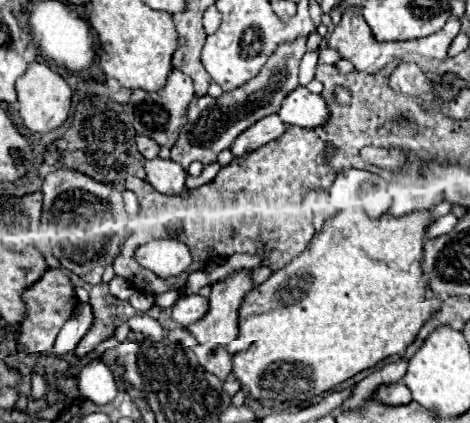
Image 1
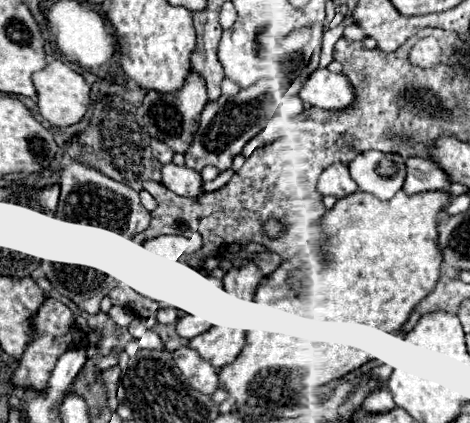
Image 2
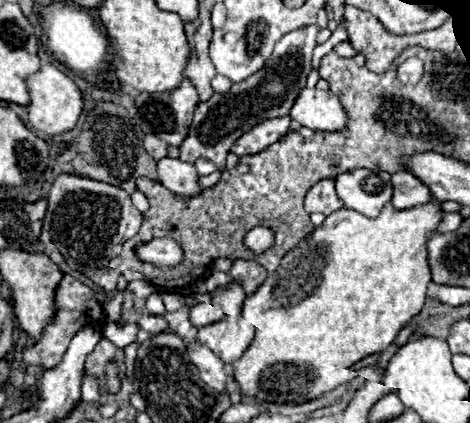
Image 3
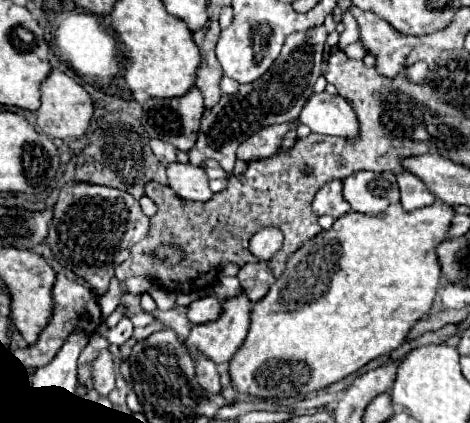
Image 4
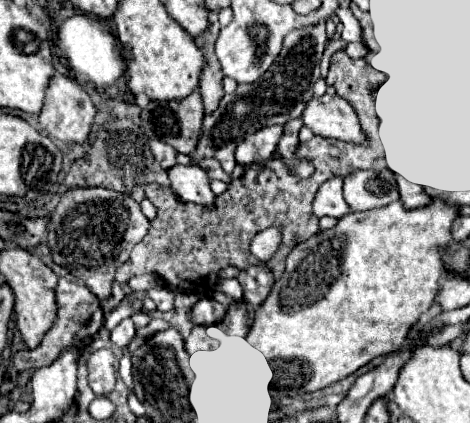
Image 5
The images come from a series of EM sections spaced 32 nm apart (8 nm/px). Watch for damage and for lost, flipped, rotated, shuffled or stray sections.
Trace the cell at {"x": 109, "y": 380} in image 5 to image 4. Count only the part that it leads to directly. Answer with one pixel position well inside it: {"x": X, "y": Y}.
{"x": 104, "y": 381}

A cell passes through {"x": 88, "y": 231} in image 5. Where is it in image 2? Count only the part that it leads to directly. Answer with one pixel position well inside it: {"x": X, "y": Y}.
{"x": 98, "y": 215}

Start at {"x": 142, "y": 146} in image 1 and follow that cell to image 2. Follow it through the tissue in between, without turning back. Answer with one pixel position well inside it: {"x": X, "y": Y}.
{"x": 164, "y": 154}

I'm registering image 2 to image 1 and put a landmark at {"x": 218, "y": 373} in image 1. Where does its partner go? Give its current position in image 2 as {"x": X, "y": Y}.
{"x": 203, "y": 386}

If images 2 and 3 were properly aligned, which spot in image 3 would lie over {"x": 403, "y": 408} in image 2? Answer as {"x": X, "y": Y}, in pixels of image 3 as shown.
{"x": 411, "y": 408}

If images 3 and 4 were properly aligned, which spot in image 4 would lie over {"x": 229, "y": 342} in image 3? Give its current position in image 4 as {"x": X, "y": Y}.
{"x": 222, "y": 339}

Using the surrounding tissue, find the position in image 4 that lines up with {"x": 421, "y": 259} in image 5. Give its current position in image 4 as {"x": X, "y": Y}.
{"x": 421, "y": 259}

